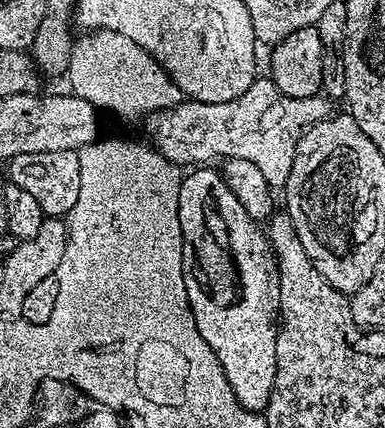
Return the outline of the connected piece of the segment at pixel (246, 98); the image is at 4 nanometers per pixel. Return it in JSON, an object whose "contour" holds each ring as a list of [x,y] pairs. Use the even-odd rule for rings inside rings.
{"contour":[[[258,76],[248,92],[236,96],[236,100],[220,103],[182,100],[176,106],[155,110],[145,122],[154,149],[179,168],[210,164],[213,158],[239,158],[256,164],[271,188],[282,188],[292,172],[292,160],[302,133],[331,113],[329,105],[331,103],[322,96],[288,96],[276,88],[269,76]]]}

